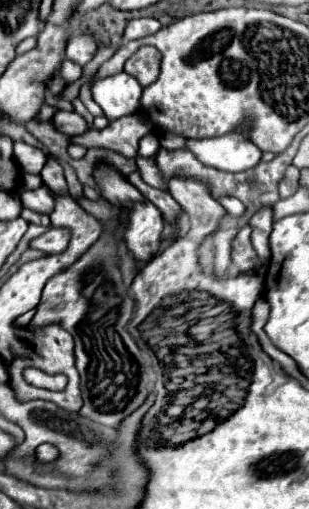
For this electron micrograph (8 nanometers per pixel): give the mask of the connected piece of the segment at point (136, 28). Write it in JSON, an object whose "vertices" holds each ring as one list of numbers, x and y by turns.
{"vertices":[[141,17,141,19,131,19,127,23,127,29,125,29,125,41,133,41,133,39,141,39,141,37,147,37,147,35,153,35,161,29,161,23,153,17]]}

